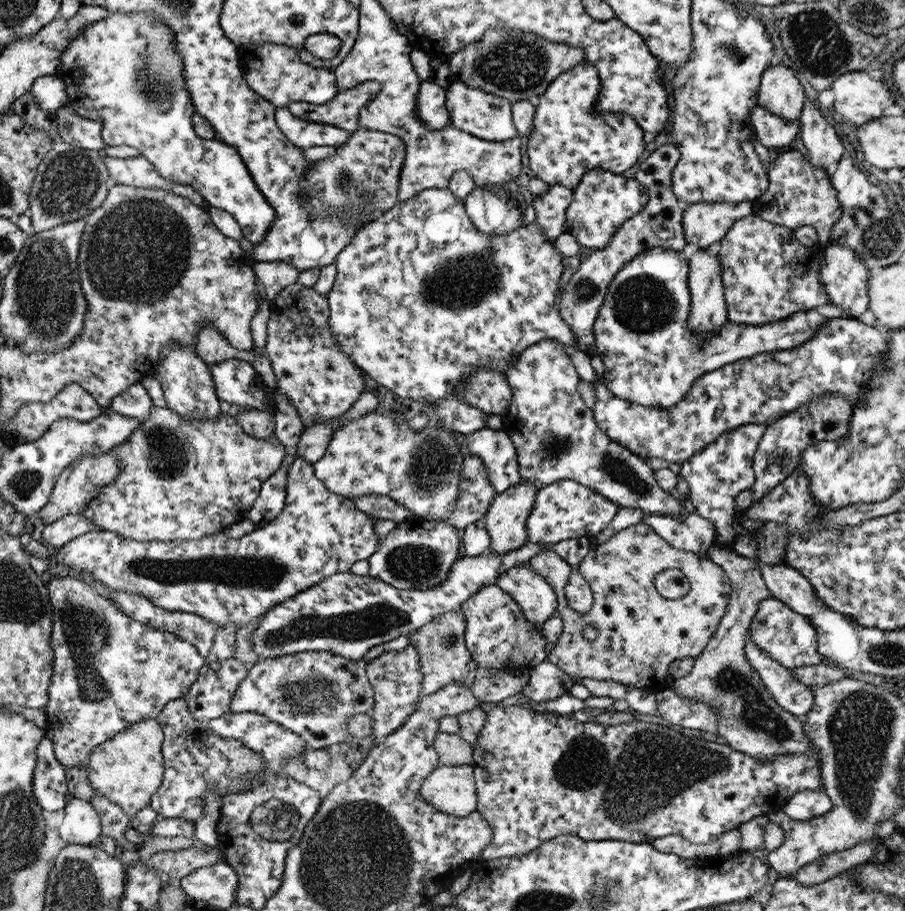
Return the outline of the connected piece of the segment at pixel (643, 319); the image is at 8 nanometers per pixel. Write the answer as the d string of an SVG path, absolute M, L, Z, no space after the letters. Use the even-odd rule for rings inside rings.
M650 249L640 252L639 256L633 258L625 267L616 274L615 278L611 281L607 296L603 300L603 306L599 310L599 316L595 320L595 344L591 347L593 351L590 352L591 365L597 374L597 380L601 380L604 386L607 386L612 390L612 394L616 394L621 399L628 399L632 402L640 403L644 406L655 406L663 409L664 407L674 406L677 402L680 402L681 398L690 390L690 387L694 384L694 381L702 374L707 372L718 370L718 368L726 366L731 362L742 360L743 358L751 358L755 354L762 354L764 352L774 352L775 350L788 350L795 346L804 344L809 338L815 336L815 334L823 328L823 326L829 321L829 318L819 314L816 309L801 310L791 314L788 318L782 320L761 324L761 325L739 325L736 323L730 324L726 322L726 328L723 332L712 334L705 341L701 342L701 338L693 333L688 326L689 310L691 309L691 294L688 286L688 273L689 273L689 260L684 257L681 251L674 251L670 249Z

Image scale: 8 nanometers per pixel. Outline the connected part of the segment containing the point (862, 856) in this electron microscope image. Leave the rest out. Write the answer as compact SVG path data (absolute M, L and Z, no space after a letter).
M868 842L848 850L833 852L807 864L794 876L788 876L788 878L796 879L799 883L802 883L802 886L811 887L848 870L852 866L868 862L875 855L877 849L877 842Z

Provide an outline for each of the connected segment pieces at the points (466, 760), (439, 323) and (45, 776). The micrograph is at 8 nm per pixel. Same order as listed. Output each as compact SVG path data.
M439 732L436 746L439 753L438 767L470 765L472 762L472 745L462 740L461 736L456 733Z
M449 188L426 189L410 200L399 201L390 210L364 226L353 237L351 244L344 248L342 253L339 253L338 260L334 263L337 266L337 275L331 292L327 294L331 309L329 327L333 332L333 337L337 340L341 351L350 356L370 378L373 378L388 390L392 390L400 398L430 403L451 395L454 396L455 386L461 380L469 382L467 378L471 378L477 372L479 366L506 374L524 350L540 341L552 339L561 342L563 346L575 346L579 349L576 334L573 333L563 316L556 314L556 308L554 308L556 282L560 286L560 276L564 272L560 253L555 243L548 242L547 234L536 221L526 223L505 235L487 235L480 230L476 230L475 223L469 217L464 202Z
M47 733L43 736L43 740L38 746L38 764L35 766L34 778L32 781L32 790L37 803L45 811L54 812L59 808L65 808L66 802L66 775L64 775L64 764L60 764L54 754L53 742L47 737Z

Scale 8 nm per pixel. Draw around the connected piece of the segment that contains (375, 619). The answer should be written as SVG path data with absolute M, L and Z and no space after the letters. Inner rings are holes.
M582 536L560 540L551 546L528 542L508 554L498 556L486 549L480 556L460 558L452 566L447 580L428 590L400 590L369 574L360 576L350 571L334 574L264 613L264 618L260 619L258 628L252 634L252 648L259 660L304 651L326 651L342 655L344 659L360 660L371 648L383 645L393 638L409 636L422 626L434 622L437 616L460 608L480 589L496 585L504 571L530 561L546 548L552 548L572 568L568 584L564 587L568 607L577 613L587 613L593 605L593 592L578 572L578 566L587 556L589 547L588 537Z

